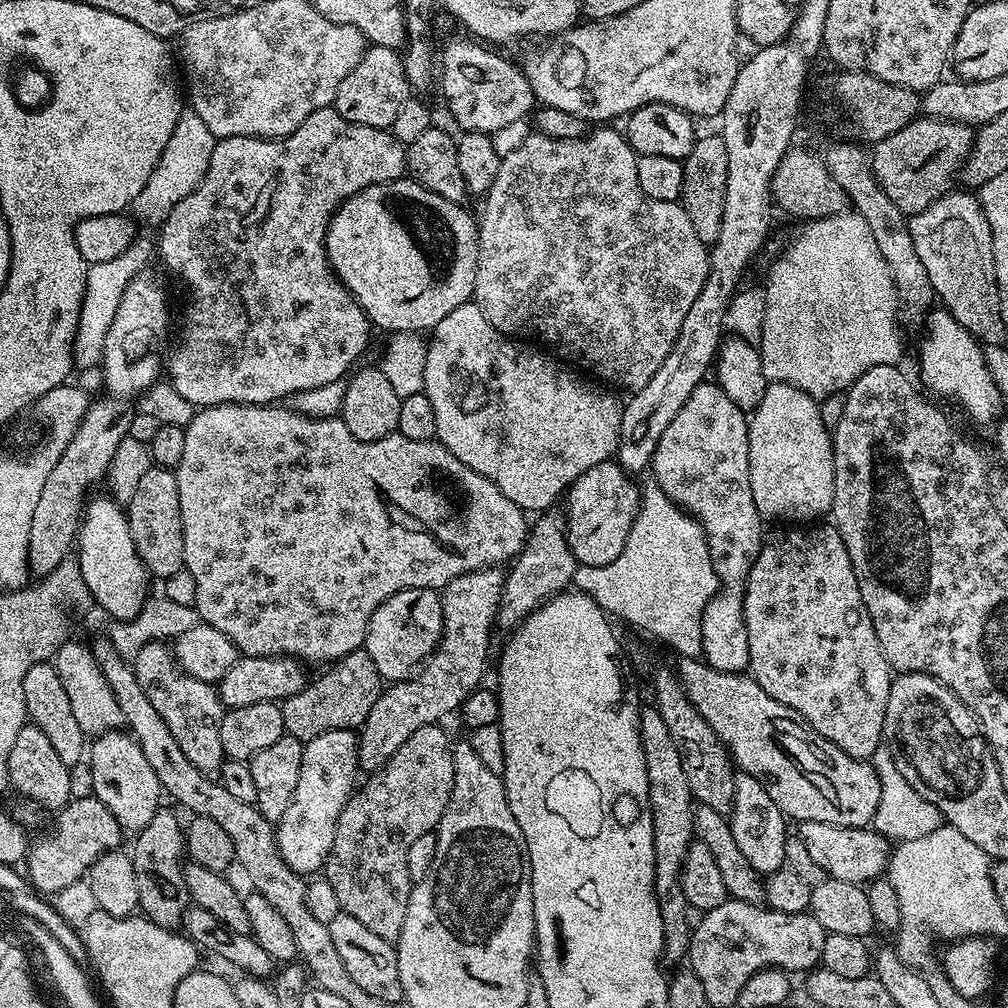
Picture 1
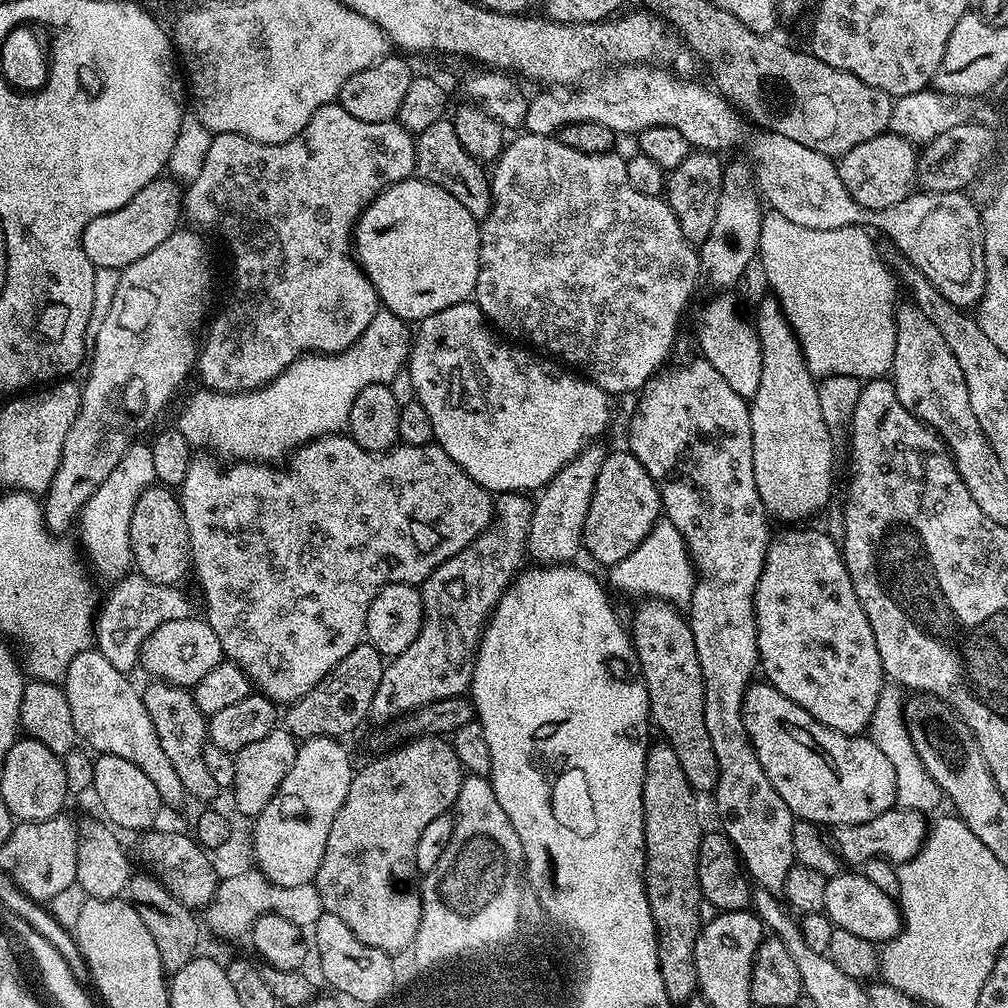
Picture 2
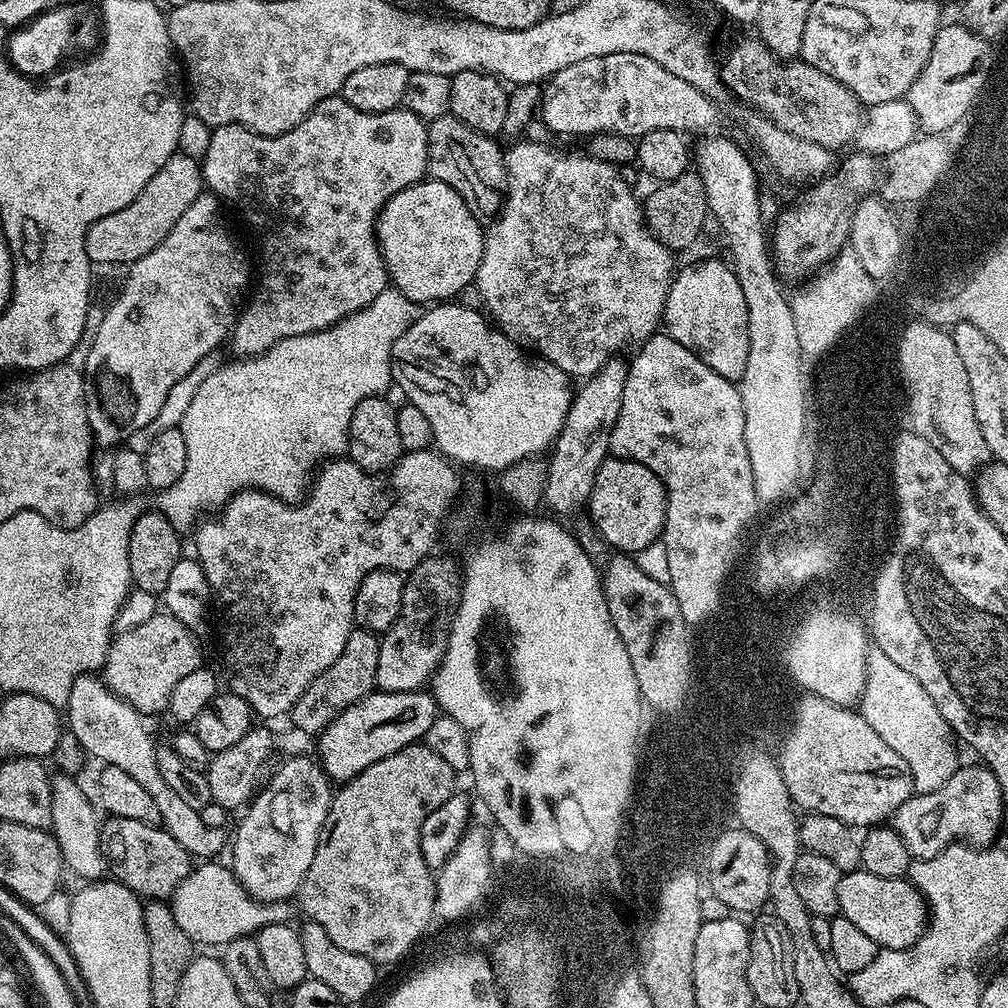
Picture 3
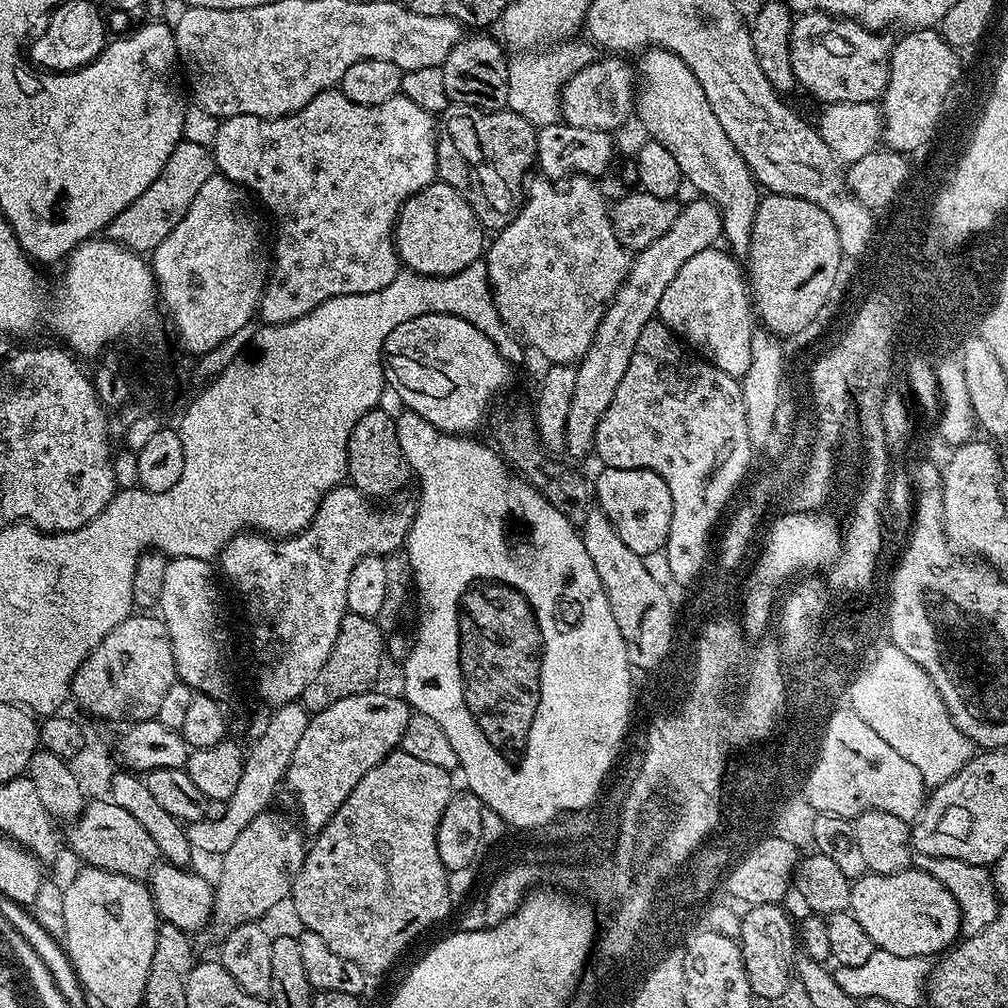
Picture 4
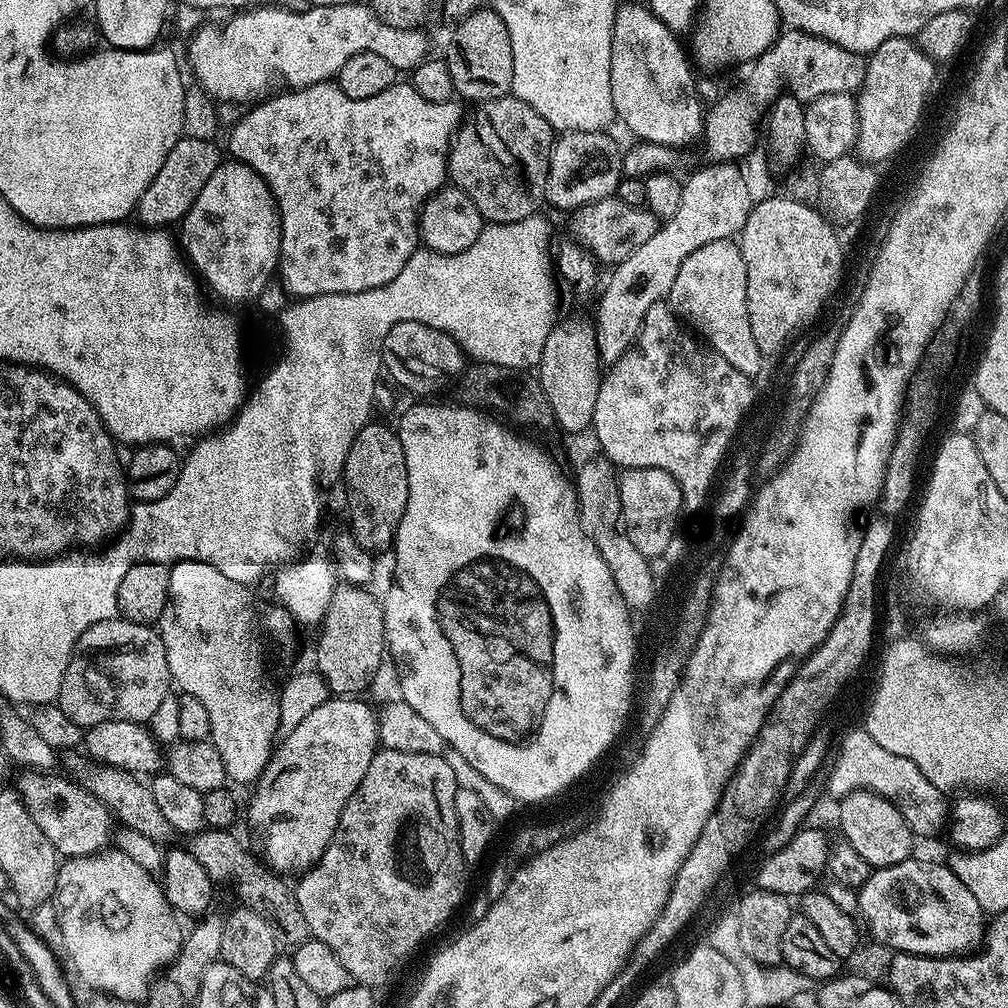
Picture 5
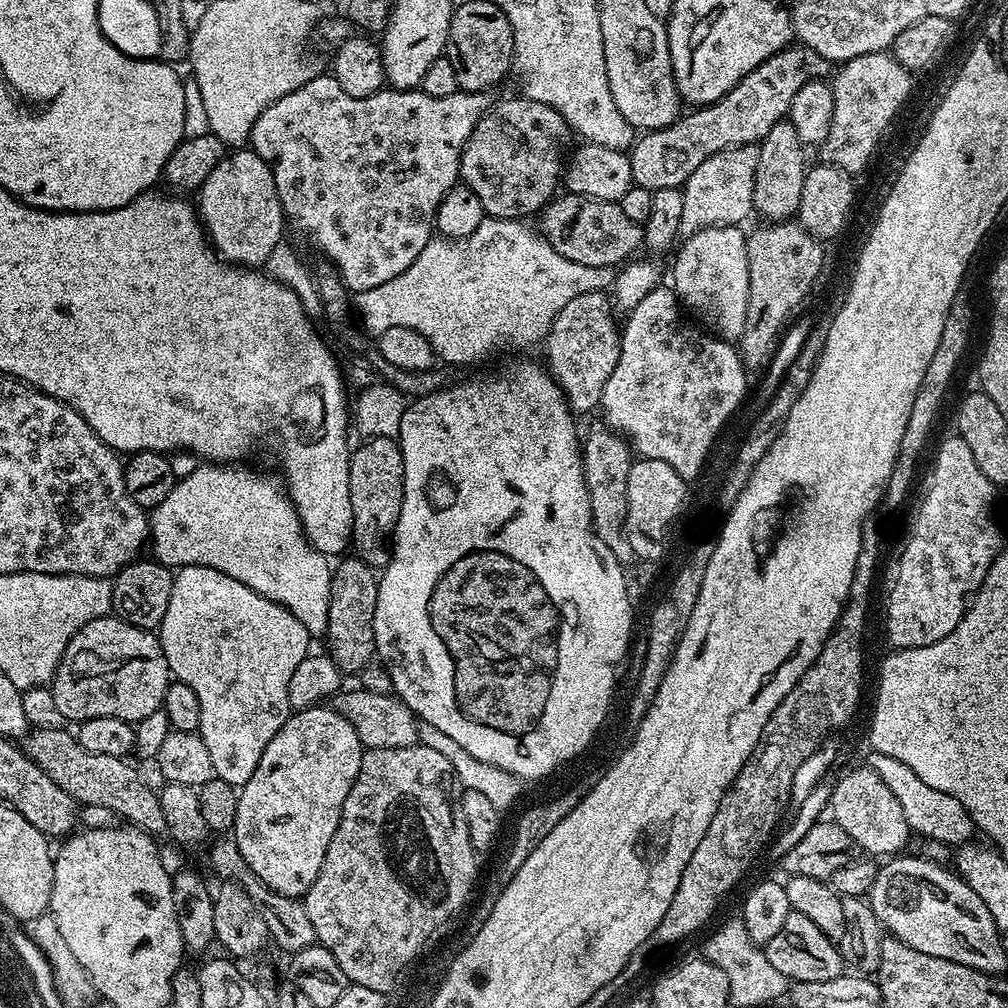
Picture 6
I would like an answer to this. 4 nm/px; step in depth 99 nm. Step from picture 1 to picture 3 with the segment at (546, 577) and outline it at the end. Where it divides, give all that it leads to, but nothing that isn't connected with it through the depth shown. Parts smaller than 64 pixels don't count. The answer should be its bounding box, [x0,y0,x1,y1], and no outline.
[543,358,628,517]

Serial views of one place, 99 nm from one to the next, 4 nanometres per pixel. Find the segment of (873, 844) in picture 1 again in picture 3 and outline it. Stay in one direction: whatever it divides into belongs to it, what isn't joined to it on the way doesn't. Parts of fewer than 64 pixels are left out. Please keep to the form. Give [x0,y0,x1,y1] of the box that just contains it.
[891,764,1006,861]

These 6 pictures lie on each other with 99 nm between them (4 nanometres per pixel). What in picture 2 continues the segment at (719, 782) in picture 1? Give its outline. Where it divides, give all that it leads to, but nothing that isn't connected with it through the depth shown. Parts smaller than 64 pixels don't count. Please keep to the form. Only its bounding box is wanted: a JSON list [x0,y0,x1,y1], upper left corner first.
[630,599,718,794]

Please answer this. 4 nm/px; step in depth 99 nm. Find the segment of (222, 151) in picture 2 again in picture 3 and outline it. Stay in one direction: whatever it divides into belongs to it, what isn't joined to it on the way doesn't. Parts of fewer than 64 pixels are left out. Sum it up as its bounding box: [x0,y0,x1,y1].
[202,94,428,357]

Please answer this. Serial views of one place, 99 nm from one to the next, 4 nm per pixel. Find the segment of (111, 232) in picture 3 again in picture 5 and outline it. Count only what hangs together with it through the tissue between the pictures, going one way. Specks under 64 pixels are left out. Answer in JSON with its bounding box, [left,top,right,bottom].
[135,136,222,228]

